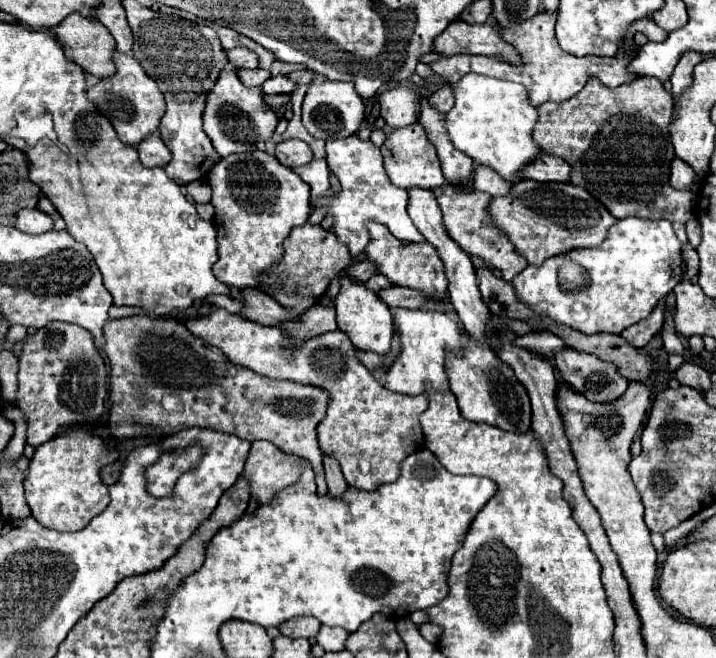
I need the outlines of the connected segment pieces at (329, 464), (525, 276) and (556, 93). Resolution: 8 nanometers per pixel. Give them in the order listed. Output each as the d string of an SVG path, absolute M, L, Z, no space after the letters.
M325 455L323 465L325 465L327 487L329 487L331 495L339 497L339 495L341 495L341 493L347 489L347 481L345 481L345 477L343 477L343 473L341 473L341 467L339 467L337 459L333 459L333 457L329 457L329 455Z
M625 217L619 219L597 247L571 249L543 265L527 265L513 279L513 287L541 317L575 327L585 335L621 333L645 319L655 305L681 281L681 243L669 221Z
M541 9L535 17L523 21L519 27L497 27L501 39L505 43L511 43L515 47L515 51L521 57L521 65L511 65L501 57L485 57L485 55L455 55L455 57L439 57L435 63L431 63L431 71L441 75L451 87L467 73L481 73L481 75L489 75L489 77L497 77L497 79L509 79L515 83L521 83L527 91L529 103L531 105L541 105L545 101L567 101L573 95L577 95L585 83L595 77L599 79L605 87L619 87L625 83L631 83L633 79L637 79L635 73L631 73L627 67L631 63L631 59L637 55L637 51L649 41L645 35L635 35L631 49L625 49L625 39L619 43L619 55L615 57L575 57L567 51L563 51L555 39L555 19L557 19L557 11L545 11Z

